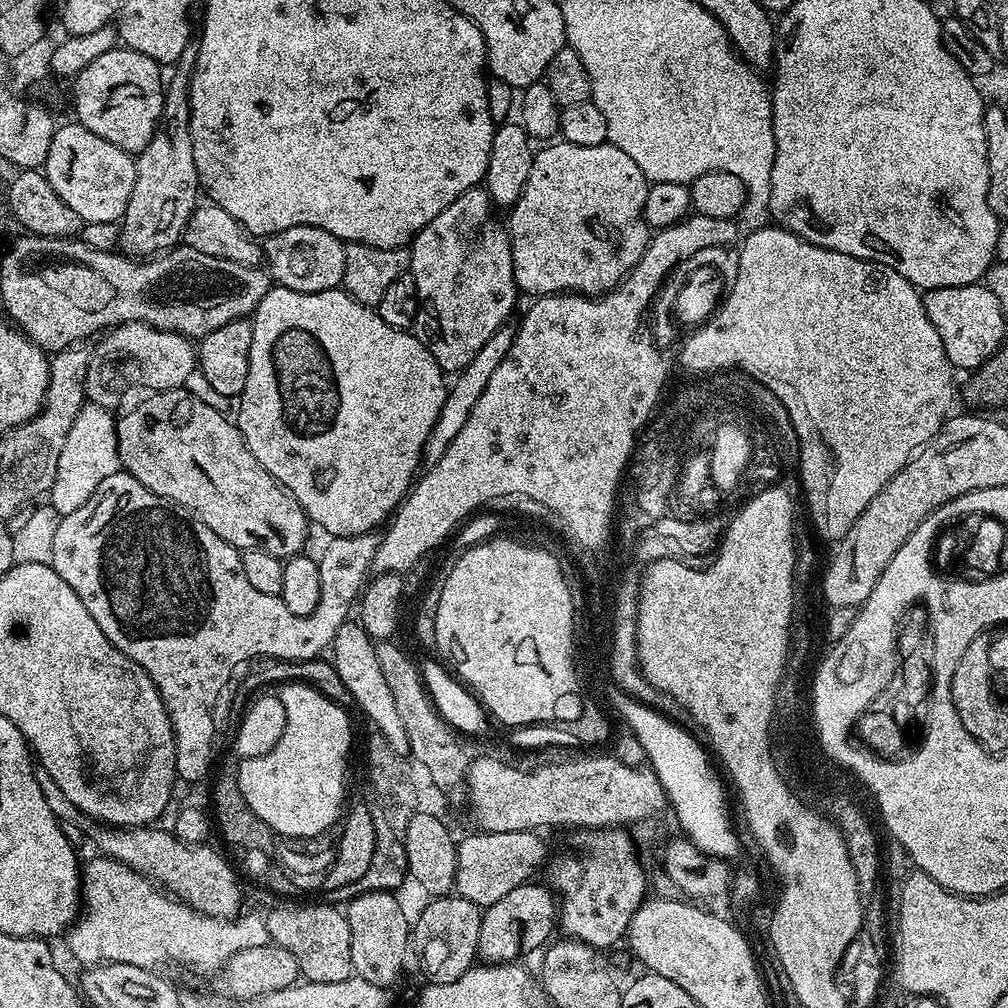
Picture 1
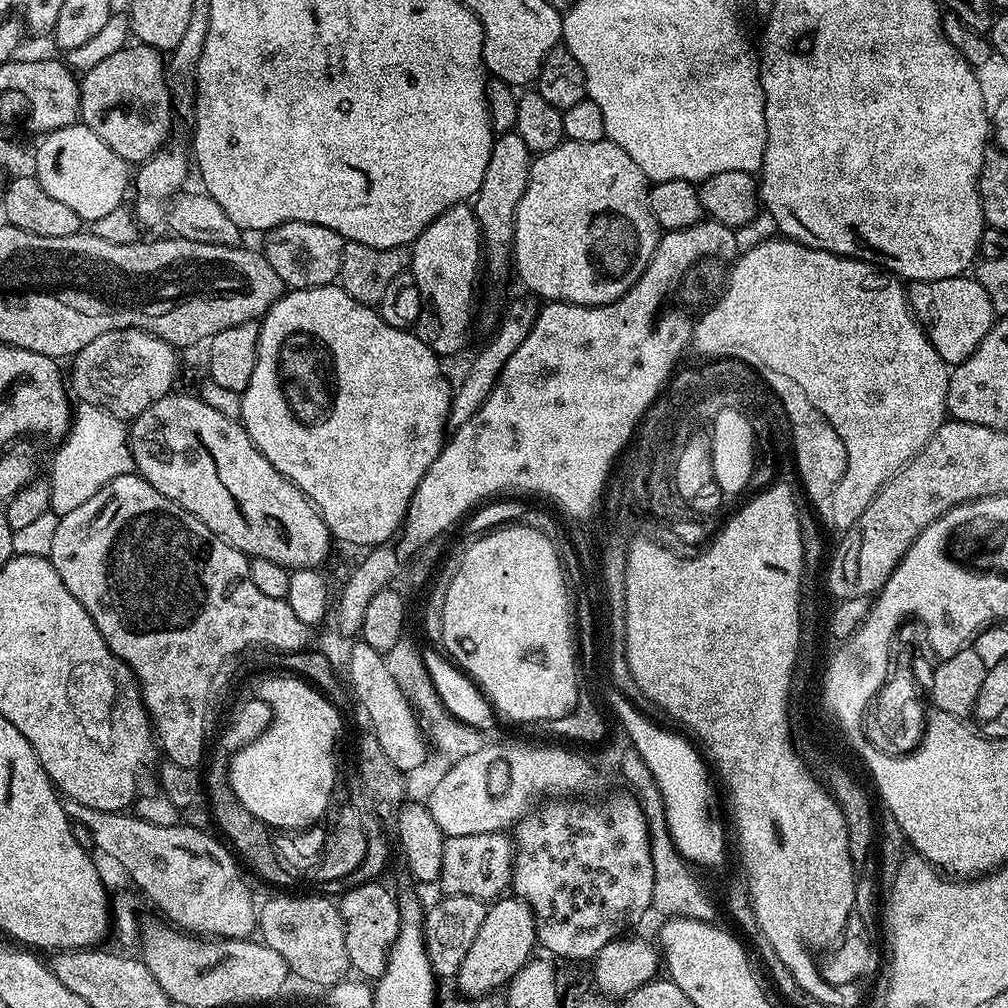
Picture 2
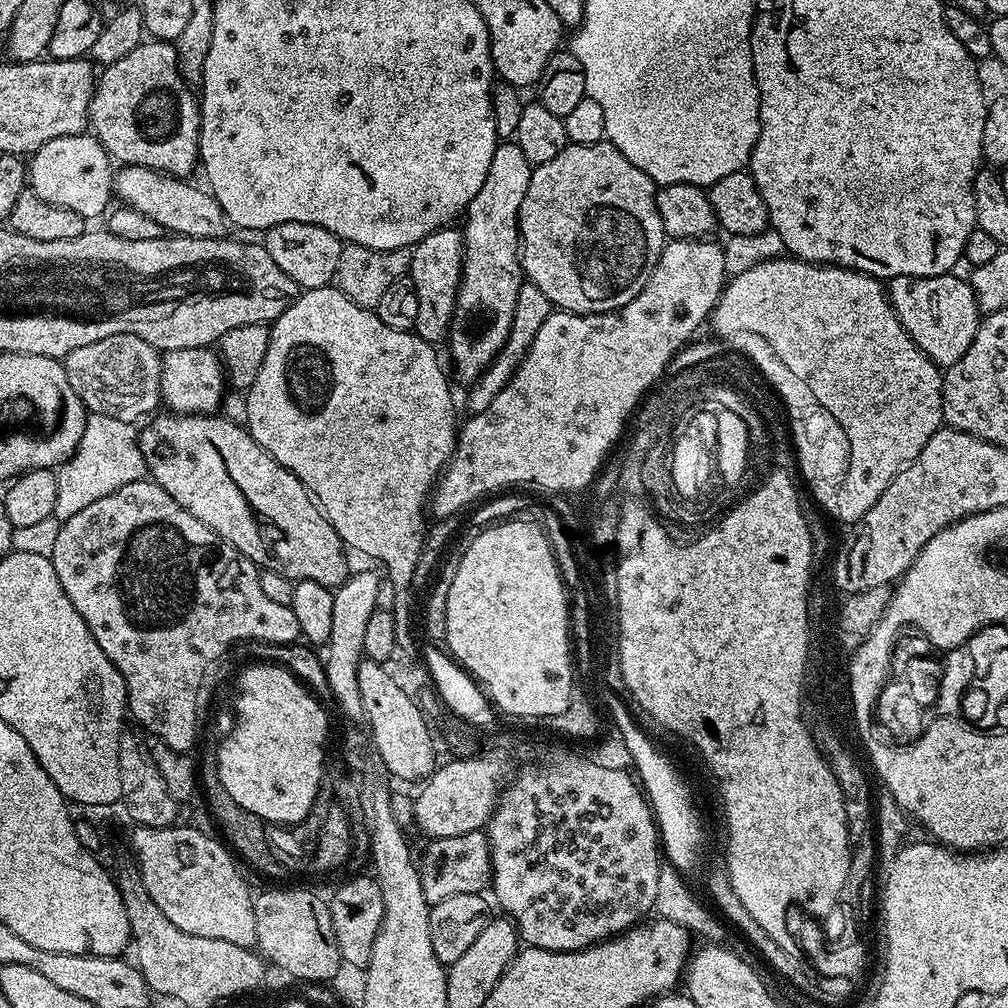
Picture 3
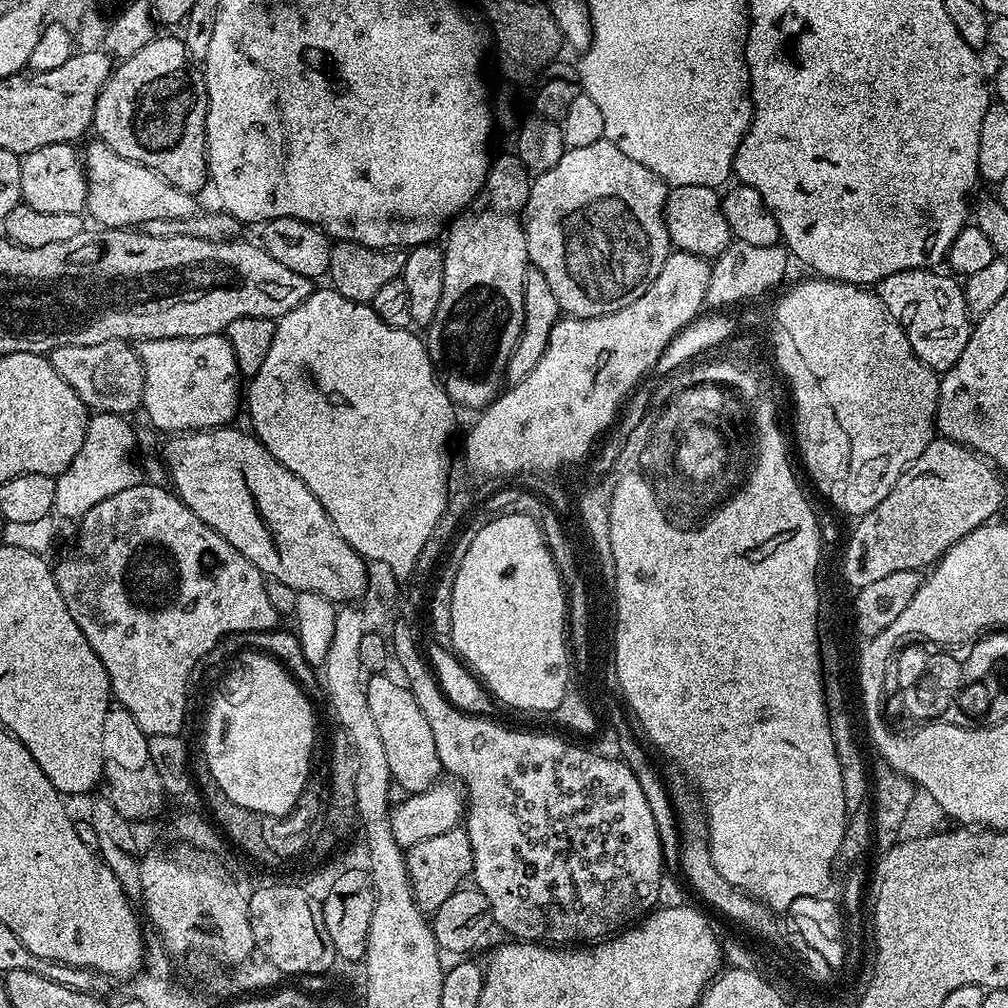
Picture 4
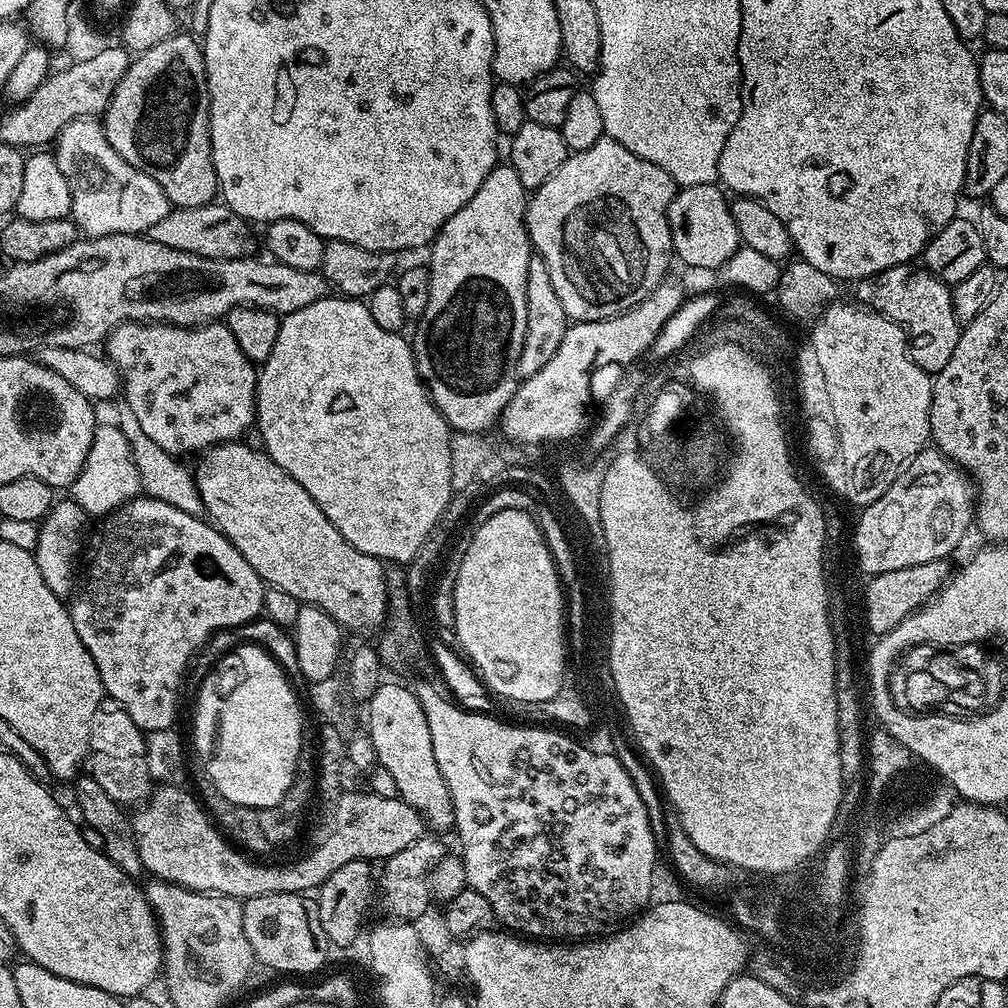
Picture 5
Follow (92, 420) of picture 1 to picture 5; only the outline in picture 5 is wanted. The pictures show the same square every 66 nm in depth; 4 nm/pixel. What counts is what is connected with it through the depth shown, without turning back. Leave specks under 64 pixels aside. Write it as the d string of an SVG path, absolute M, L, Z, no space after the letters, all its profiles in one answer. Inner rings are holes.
M113 423L97 427L90 442L90 450L86 454L86 462L78 478L70 485L71 499L89 517L106 518L126 502L136 499L141 492L138 469L131 457L130 442L122 434L122 430Z

